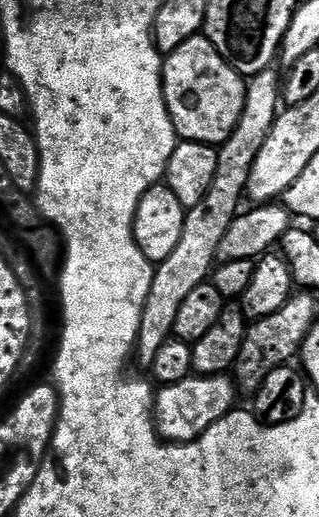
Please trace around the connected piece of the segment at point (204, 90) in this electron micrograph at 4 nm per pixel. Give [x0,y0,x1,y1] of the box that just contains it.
[162,34,246,146]

